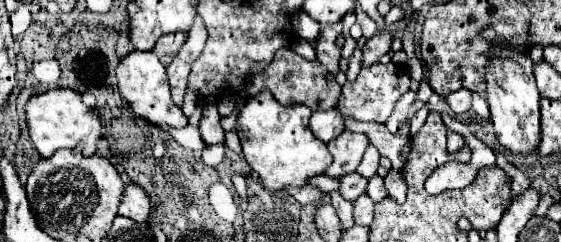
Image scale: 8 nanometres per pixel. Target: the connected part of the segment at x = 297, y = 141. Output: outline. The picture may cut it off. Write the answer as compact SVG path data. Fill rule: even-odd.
M261 91L249 99L239 111L237 135L243 145L243 157L251 169L261 177L263 187L279 191L287 187L307 187L309 179L323 175L331 165L331 153L323 141L319 141L309 127L311 109L305 105L285 107L269 91Z

